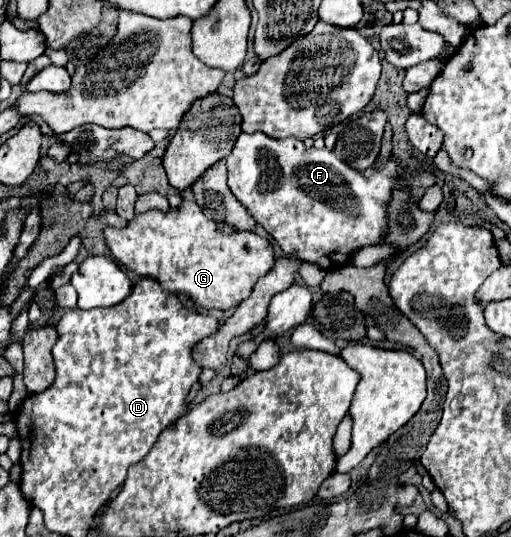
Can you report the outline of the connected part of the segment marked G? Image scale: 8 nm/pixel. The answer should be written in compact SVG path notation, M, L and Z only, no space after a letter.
M185 198L179 210L173 210L173 208L169 212L149 210L145 214L137 214L127 228L107 228L105 240L117 262L121 262L127 270L139 276L151 276L159 280L163 290L185 292L189 294L189 298L195 300L195 304L203 308L233 310L239 302L243 302L251 294L255 282L267 272L271 272L271 268L275 266L275 252L269 238L263 238L255 232L223 234L215 226L217 224L201 212L195 200Z

